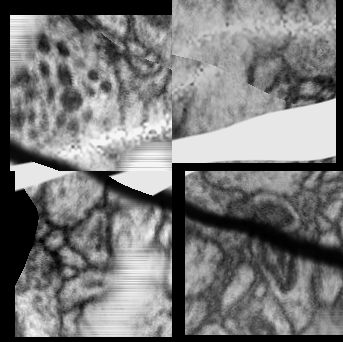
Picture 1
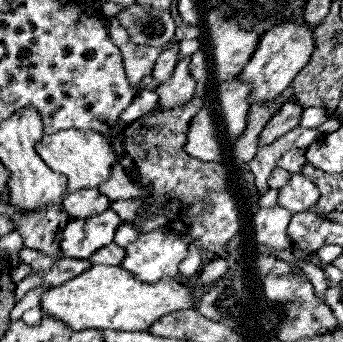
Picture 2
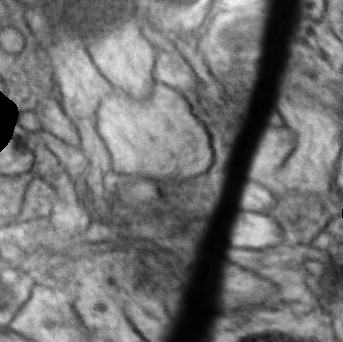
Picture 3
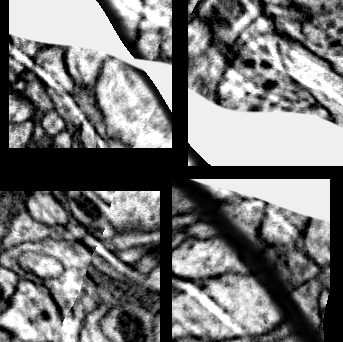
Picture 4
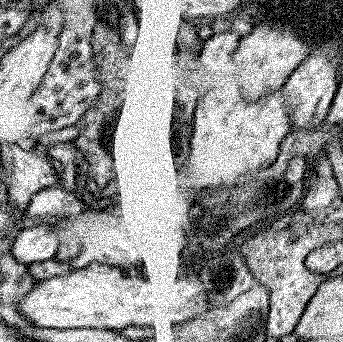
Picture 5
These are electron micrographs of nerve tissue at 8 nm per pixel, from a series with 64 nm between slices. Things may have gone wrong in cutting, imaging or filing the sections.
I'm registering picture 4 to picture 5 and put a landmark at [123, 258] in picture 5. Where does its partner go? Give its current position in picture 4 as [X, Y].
[203, 267]

